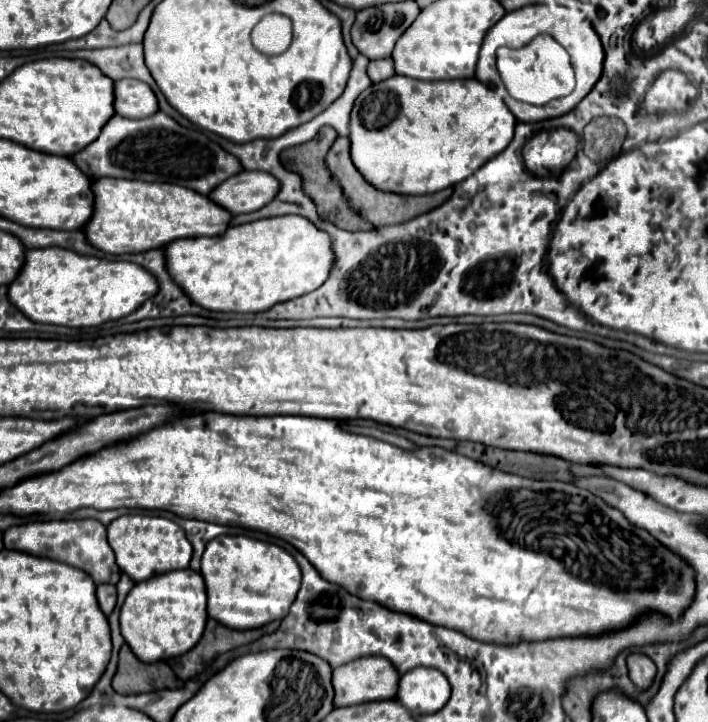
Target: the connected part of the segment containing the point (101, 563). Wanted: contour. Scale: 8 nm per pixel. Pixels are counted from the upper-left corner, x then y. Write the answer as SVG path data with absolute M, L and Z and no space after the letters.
M96 519L42 521L42 523L34 521L34 523L26 523L26 525L16 525L16 527L10 527L4 531L4 547L78 567L78 569L86 571L94 579L96 585L100 585L100 583L116 585L120 579L120 569L114 561L114 551L106 539L106 527Z

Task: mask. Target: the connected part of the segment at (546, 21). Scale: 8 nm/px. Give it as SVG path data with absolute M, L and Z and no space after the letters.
M528 5L528 7L516 9L512 13L506 13L504 19L500 19L488 31L488 35L484 37L482 49L480 49L480 59L478 59L478 67L476 67L476 79L482 81L482 83L496 83L498 81L496 49L502 47L502 45L506 45L506 47L522 47L522 45L526 45L528 41L532 41L540 33L552 35L570 53L572 67L576 71L576 89L570 95L566 95L562 99L554 99L552 103L548 103L544 107L536 107L536 105L520 103L520 101L512 101L512 99L506 101L508 103L508 109L514 113L514 117L518 121L524 121L524 123L536 123L536 121L544 121L544 119L550 119L550 117L560 117L560 115L572 111L590 93L590 89L594 87L594 83L600 79L600 73L602 73L604 49L602 49L600 37L592 29L590 21L578 9L568 9L566 7L566 13L564 15L556 15L556 13L550 13L546 5Z

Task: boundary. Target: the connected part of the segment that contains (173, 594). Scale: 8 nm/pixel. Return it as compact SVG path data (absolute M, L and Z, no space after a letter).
M192 569L170 571L140 581L128 593L120 611L122 637L144 663L178 657L190 651L202 637L206 625L206 587L200 573Z

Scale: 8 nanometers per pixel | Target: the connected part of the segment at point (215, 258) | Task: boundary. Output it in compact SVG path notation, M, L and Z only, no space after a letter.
M284 215L228 227L218 237L192 237L172 241L164 247L164 259L172 281L188 295L192 303L210 311L258 313L268 311L276 303L318 289L328 279L330 267L334 263L334 253L330 247L330 237L324 231L316 229L308 219L300 215Z

